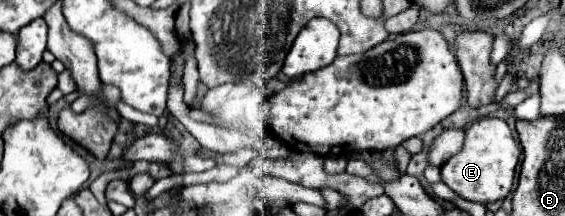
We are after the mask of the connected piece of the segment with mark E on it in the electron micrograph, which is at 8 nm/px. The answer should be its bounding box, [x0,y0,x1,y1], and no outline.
[442,118,520,200]

